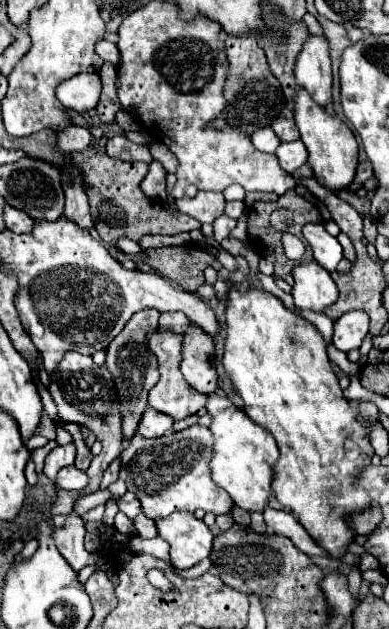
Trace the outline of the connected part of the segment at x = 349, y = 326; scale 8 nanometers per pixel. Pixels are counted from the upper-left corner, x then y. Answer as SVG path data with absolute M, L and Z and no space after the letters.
M363 311L345 313L335 321L333 345L345 353L351 349L359 349L367 333L369 333L369 317Z

